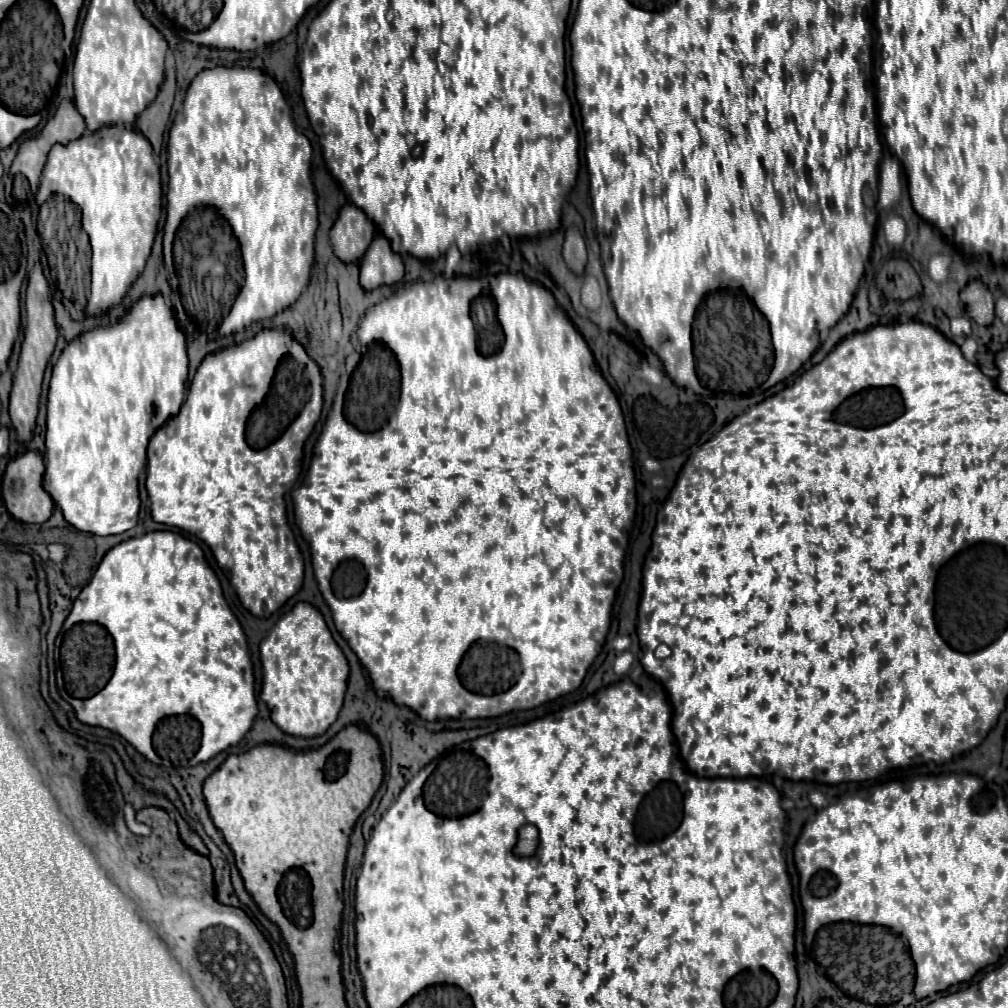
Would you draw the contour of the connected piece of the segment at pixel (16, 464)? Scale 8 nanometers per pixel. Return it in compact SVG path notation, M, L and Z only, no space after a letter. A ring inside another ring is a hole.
M26 451L24 455L10 461L6 467L4 481L2 481L2 497L8 511L24 523L44 523L52 515L54 501L42 487L42 475L44 475L44 461L42 461L42 455L36 451ZM16 495L22 495L22 497L16 497Z

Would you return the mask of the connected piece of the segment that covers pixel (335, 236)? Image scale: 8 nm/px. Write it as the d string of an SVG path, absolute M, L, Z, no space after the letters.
M348 203L340 209L338 221L330 229L330 243L336 255L344 263L360 261L376 235L376 225L368 221L364 211L354 203Z

